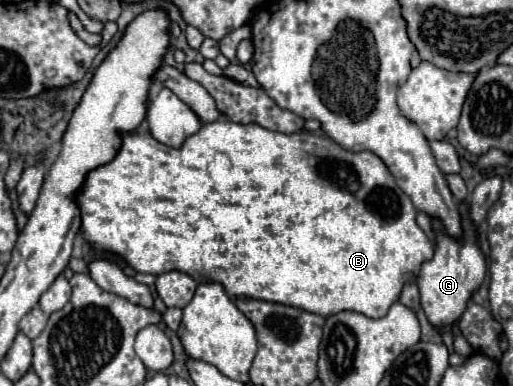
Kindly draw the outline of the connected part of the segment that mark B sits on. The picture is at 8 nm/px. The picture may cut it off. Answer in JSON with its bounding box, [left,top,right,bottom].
[76,121,434,317]

